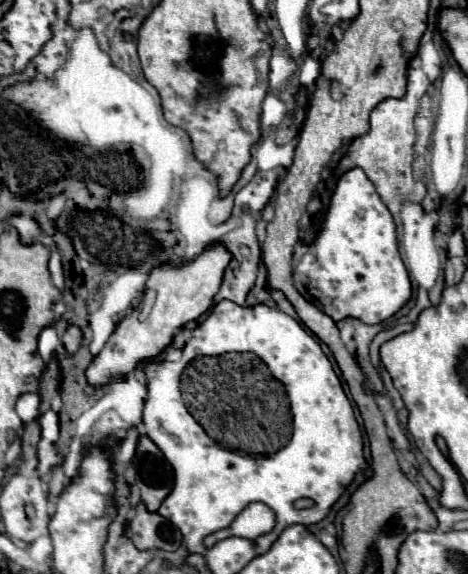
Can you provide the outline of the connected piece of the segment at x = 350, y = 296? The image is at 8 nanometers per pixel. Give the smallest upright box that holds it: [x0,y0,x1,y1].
[293,168,411,324]

